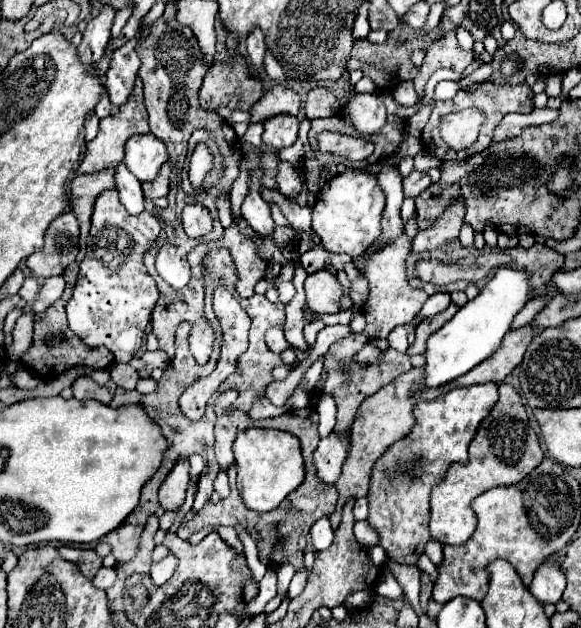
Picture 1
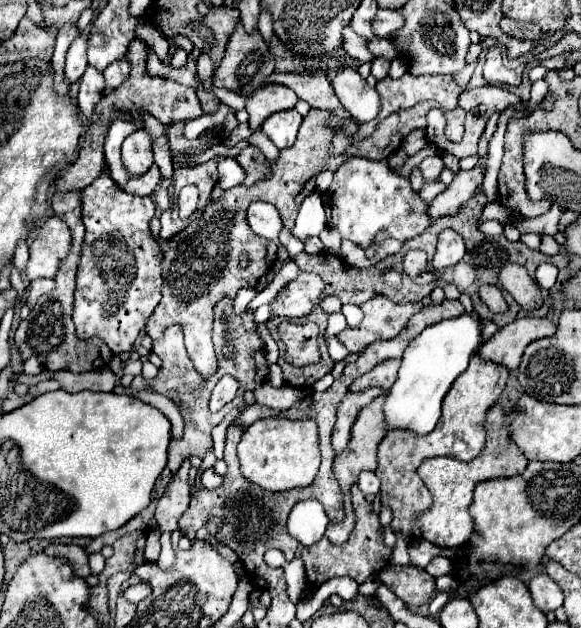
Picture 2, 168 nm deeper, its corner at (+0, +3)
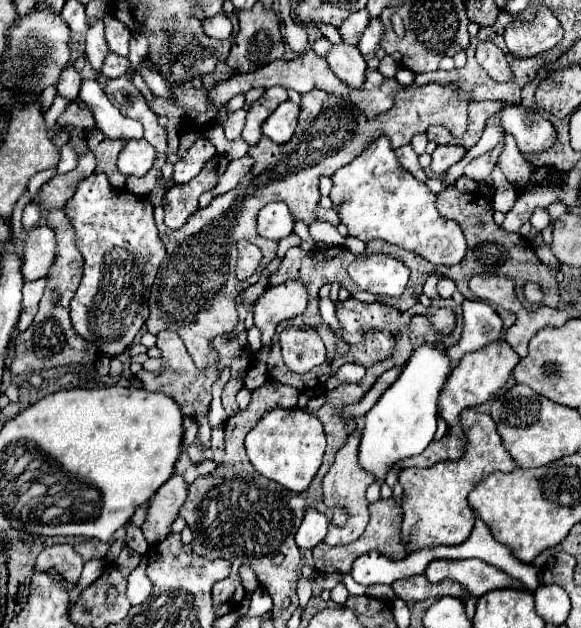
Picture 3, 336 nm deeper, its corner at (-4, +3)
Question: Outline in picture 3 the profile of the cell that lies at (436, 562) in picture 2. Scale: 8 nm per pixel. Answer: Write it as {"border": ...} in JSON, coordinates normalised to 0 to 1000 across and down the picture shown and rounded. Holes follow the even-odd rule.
{"border":[[[745,892],[738,895],[731,917],[742,927],[759,927],[762,920],[776,920],[793,933],[800,933],[818,952],[855,936],[907,939],[897,924],[876,920],[866,908],[855,908],[852,901],[828,892]]]}

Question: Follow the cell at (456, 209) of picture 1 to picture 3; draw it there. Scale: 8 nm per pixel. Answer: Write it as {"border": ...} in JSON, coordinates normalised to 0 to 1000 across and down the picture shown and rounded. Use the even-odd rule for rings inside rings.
{"border":[[[862,220],[862,226],[859,226],[849,239],[842,239],[842,242],[814,252],[814,255],[800,264],[800,277],[804,277],[811,287],[818,287],[818,290],[831,290],[835,283],[842,283],[849,264],[855,261],[855,252],[859,252],[862,239],[866,239],[866,220]]]}

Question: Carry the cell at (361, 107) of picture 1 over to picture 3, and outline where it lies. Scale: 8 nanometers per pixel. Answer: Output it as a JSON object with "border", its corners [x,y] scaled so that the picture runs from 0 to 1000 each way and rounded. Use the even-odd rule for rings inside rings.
{"border":[[[594,67],[570,70],[570,80],[559,89],[566,108],[583,121],[590,131],[597,131],[608,140],[621,140],[628,131],[628,96],[618,86],[614,73],[601,73]]]}

